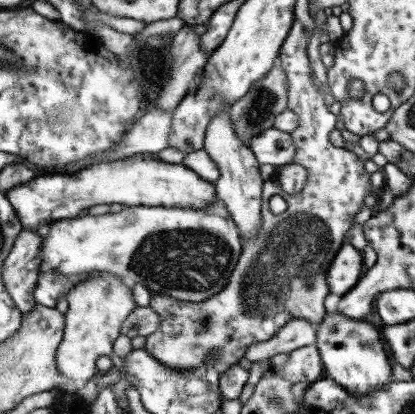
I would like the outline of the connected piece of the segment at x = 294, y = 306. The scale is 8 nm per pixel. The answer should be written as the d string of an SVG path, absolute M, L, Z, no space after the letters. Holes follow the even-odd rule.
M292 21L285 39L280 45L276 62L282 68L287 84L286 109L297 116L297 127L290 132L295 148L292 164L306 169L306 182L301 193L288 196L278 184L275 176L264 181L261 186L260 214L261 227L255 240L242 239L241 253L227 278L226 286L220 292L200 302L179 301L170 296L150 292L148 307L152 307L161 318L158 328L145 336L143 348L159 363L176 370L194 369L205 364L205 358L211 350L217 352L217 359L213 362L213 369L221 375L232 365L238 364L247 346L268 340L278 329L293 318L306 319L310 324L319 323L323 317L324 306L322 301L328 294L326 271L336 251L344 241L344 233L352 226L353 216L365 210L364 196L369 190L378 192L368 182L369 174L363 169L363 161L354 153L341 147L330 144L329 134L334 130L336 115L330 113L322 99L323 91L315 87L312 70L308 64L308 39L300 21ZM270 196L281 196L286 202L286 210L280 215L270 212L268 202Z

